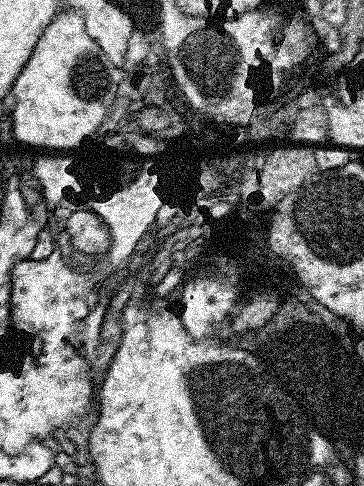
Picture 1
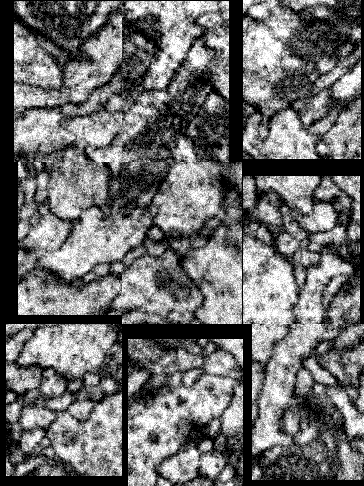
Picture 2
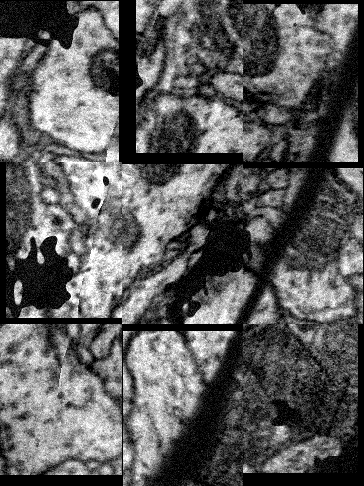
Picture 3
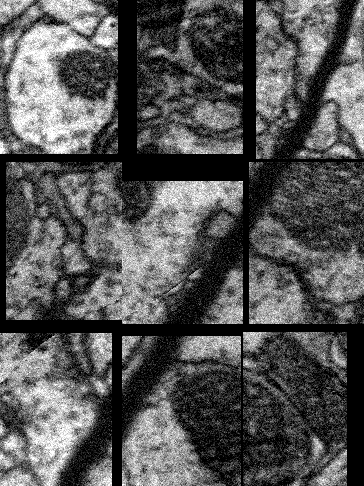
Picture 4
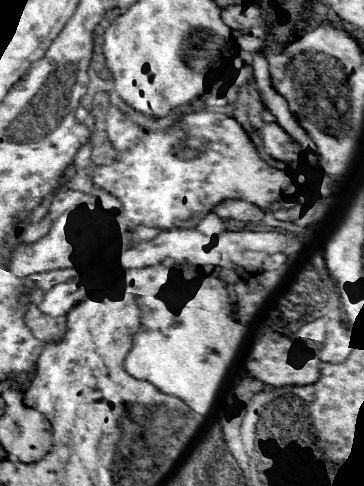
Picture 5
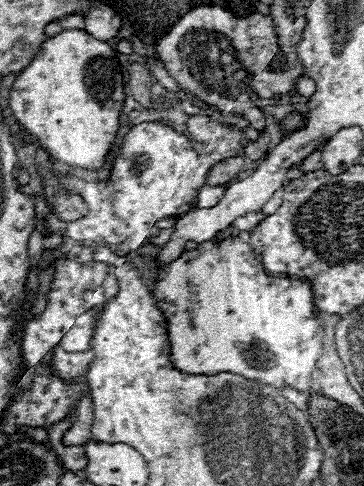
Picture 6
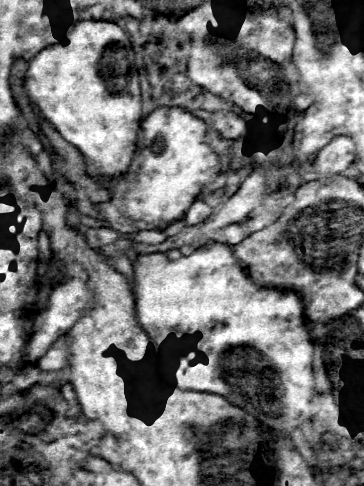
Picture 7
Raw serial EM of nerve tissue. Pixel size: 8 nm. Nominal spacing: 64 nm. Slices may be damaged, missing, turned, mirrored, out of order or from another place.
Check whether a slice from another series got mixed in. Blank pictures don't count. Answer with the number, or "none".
2

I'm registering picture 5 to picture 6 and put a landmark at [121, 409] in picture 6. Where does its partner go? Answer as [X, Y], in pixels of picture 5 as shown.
[59, 384]

